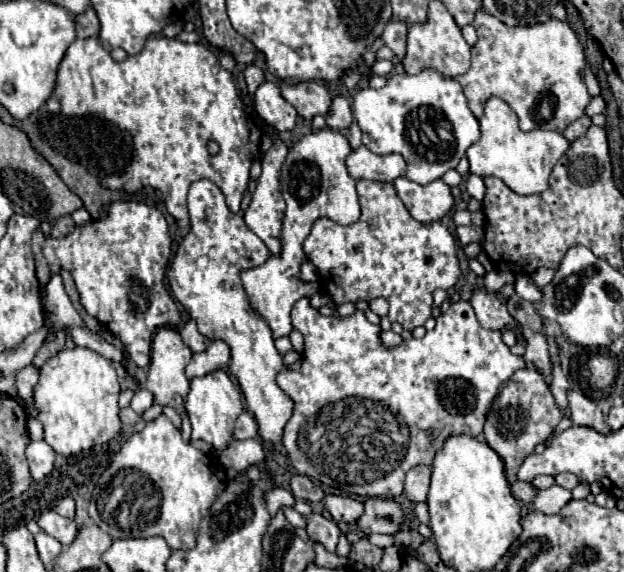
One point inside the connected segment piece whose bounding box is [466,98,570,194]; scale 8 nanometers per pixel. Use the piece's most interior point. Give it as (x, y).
(524, 160)

